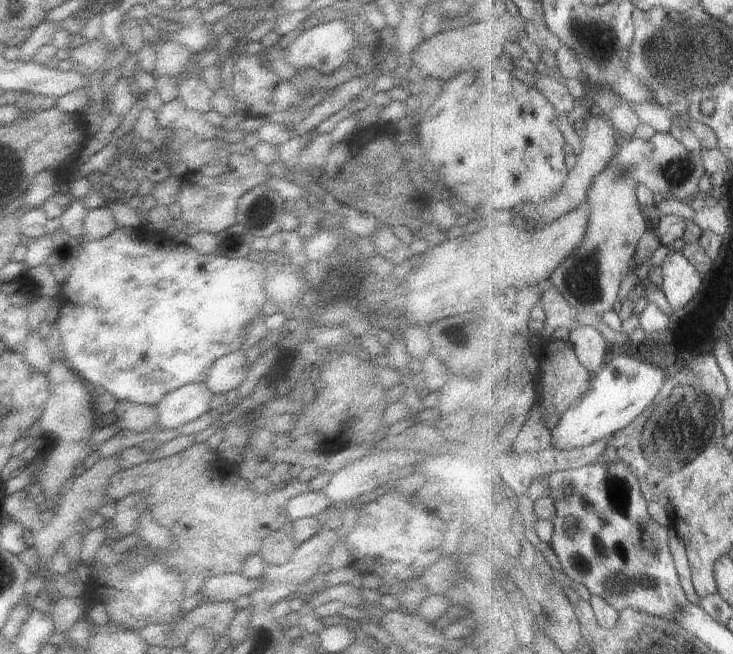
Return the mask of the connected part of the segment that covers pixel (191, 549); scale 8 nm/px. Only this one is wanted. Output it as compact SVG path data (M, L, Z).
M201 438L173 456L117 470L109 478L106 495L116 503L127 494L143 494L153 520L171 534L169 558L159 558L159 562L165 565L173 562L171 566L177 568L185 582L191 574L207 580L225 572L239 573L247 556L259 553L267 534L287 529L289 518L285 504L305 493L307 483L290 479L267 492L253 490L250 483L239 476L238 466L218 457L216 450L209 450Z

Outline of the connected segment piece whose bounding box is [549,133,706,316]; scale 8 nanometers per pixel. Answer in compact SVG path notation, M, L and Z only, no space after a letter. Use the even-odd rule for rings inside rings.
M656 133L647 140L624 137L618 142L609 166L597 174L587 194L584 205L591 216L585 240L553 272L551 286L561 292L578 313L603 316L611 311L619 298L623 278L634 267L639 242L652 227L638 204L637 188L645 184L658 199L670 198L689 204L700 196L699 180L705 174L701 151L687 150L671 134Z

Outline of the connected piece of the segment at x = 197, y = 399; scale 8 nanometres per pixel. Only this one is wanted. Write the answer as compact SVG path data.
M205 382L188 383L169 392L155 406L157 408L156 431L184 427L211 410L209 401L213 392Z

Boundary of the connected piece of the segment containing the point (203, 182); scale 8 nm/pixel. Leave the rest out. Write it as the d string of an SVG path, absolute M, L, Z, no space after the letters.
M246 140L230 143L230 154L228 157L227 168L217 177L199 176L193 178L189 186L183 186L183 178L179 184L179 194L177 204L181 207L181 221L183 221L182 232L187 236L192 236L197 232L207 232L217 235L223 230L227 230L236 223L236 209L239 198L259 184L269 182L272 174L268 168L263 166L255 154L252 147Z

